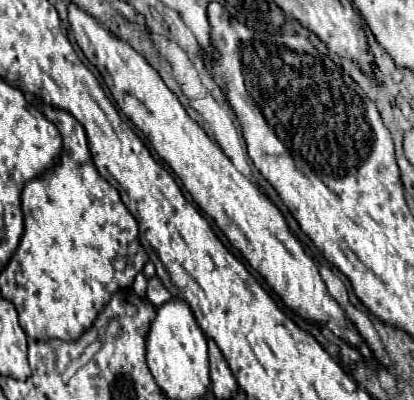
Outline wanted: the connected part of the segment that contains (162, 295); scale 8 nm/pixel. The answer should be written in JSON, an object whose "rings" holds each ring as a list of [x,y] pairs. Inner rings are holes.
{"rings":[[[151,278],[149,280],[149,286],[147,286],[147,300],[157,306],[157,304],[165,304],[165,300],[171,300],[173,296],[165,290],[165,286],[157,280],[157,278]]]}

